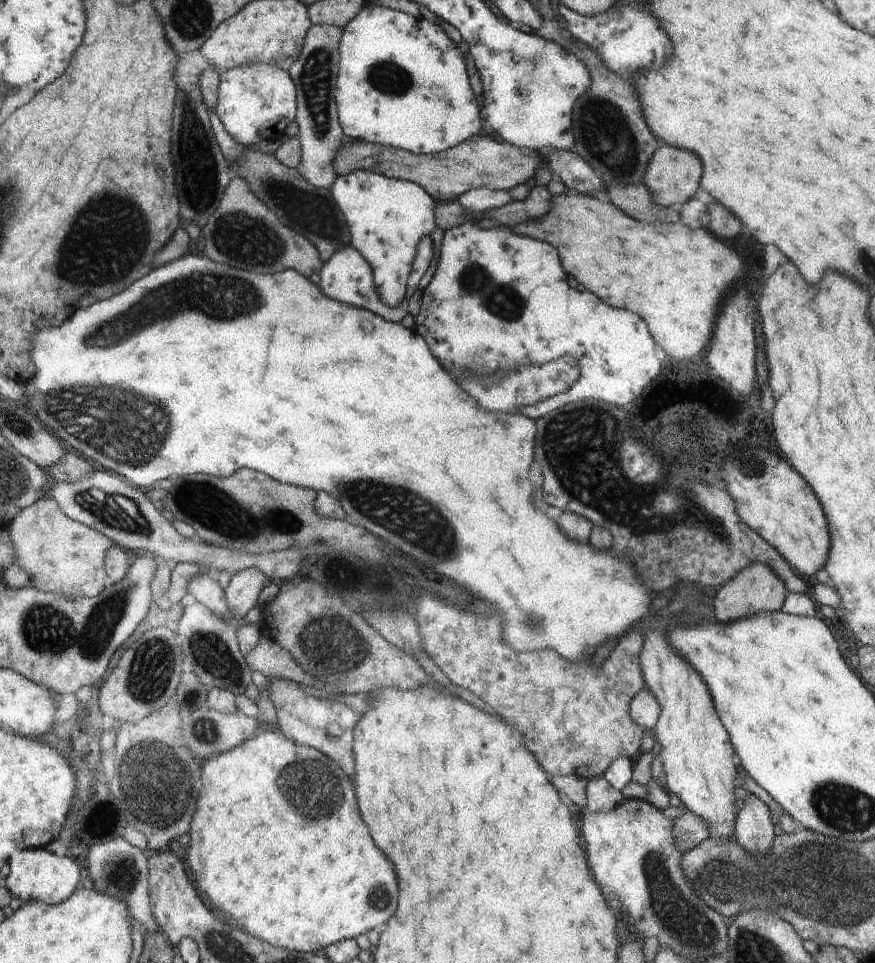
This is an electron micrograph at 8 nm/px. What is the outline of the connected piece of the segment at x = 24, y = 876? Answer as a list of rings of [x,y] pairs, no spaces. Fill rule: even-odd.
[[[45,848],[14,849],[11,855],[10,874],[6,878],[6,888],[16,898],[30,902],[36,900],[43,904],[56,905],[68,900],[80,888],[82,865],[79,860],[60,857]]]

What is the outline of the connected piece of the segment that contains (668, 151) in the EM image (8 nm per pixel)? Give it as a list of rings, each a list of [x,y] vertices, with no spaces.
[[[660,143],[656,152],[652,155],[648,172],[644,176],[643,185],[645,185],[652,194],[652,200],[656,204],[664,207],[679,207],[684,205],[688,200],[693,199],[698,188],[704,168],[700,156],[692,154],[688,150],[673,148],[672,146]]]

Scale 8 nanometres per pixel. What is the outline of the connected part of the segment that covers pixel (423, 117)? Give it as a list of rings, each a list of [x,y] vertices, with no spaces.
[[[365,6],[343,28],[338,52],[335,102],[347,140],[432,155],[482,132],[480,104],[468,82],[465,54],[434,22]]]

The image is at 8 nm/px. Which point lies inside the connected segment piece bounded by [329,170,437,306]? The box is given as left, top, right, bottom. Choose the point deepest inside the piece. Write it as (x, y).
(386, 217)

